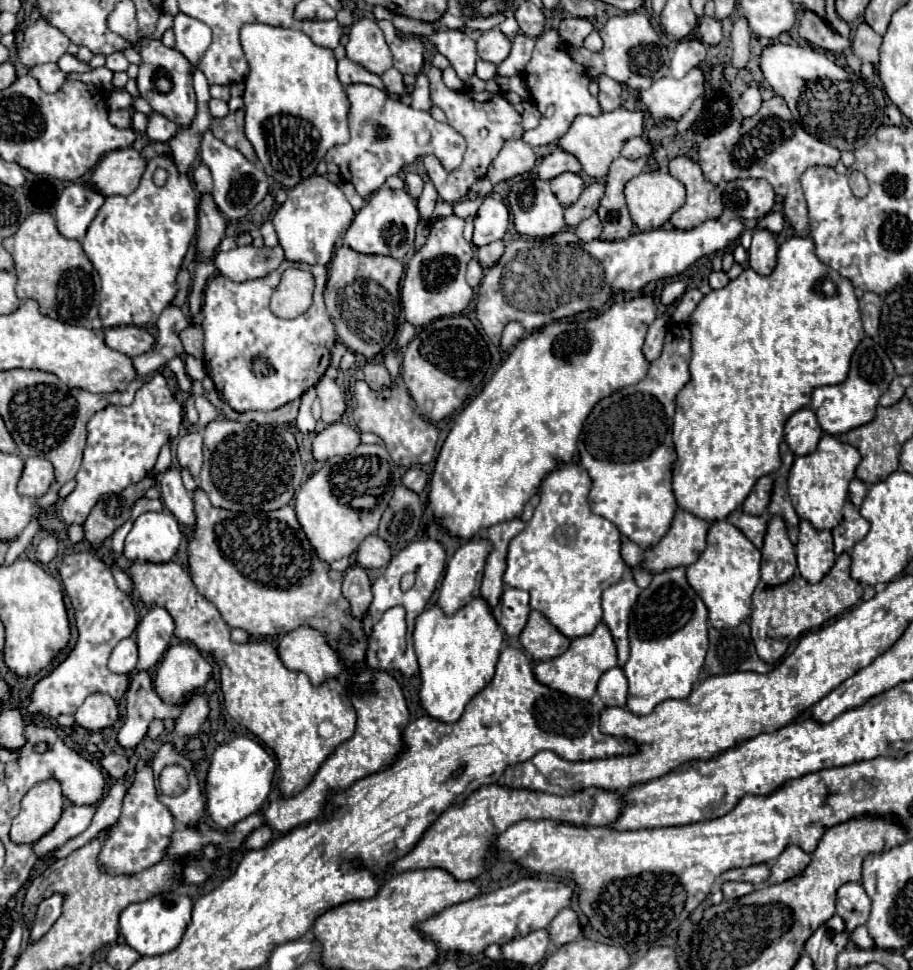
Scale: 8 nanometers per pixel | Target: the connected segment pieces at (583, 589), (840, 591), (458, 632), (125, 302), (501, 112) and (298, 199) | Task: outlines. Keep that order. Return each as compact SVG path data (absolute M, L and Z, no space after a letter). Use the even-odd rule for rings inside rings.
M566 465L552 471L540 485L540 503L534 509L534 517L508 547L504 571L504 583L508 587L526 589L530 593L530 607L540 611L568 639L584 637L594 631L594 627L602 621L602 591L618 583L626 571L620 557L620 531L604 517L598 517L590 511L588 493L590 477L584 467Z
M842 553L836 559L836 565L820 585L810 585L802 577L794 577L792 585L796 585L798 591L792 591L790 585L784 583L778 587L756 589L752 595L752 641L766 663L775 663L784 656L788 645L786 639L798 639L804 631L818 629L826 619L854 607L862 597L862 585L850 577L848 553Z
M480 597L472 599L466 607L458 609L454 615L446 615L438 605L430 605L416 617L414 627L414 649L420 663L420 701L430 715L436 719L448 719L454 723L460 719L468 699L492 679L504 635L498 629L498 623Z
M158 155L150 159L138 189L128 197L106 197L104 205L100 207L96 219L88 227L88 233L82 241L86 257L92 261L94 269L102 279L100 319L104 329L124 327L124 325L138 325L138 327L154 325L162 309L172 303L176 295L176 275L190 247L190 241L196 233L196 209L198 209L198 193L194 191L190 177L178 171L170 155ZM156 167L164 167L170 173L164 187L156 187L152 181L152 173ZM176 215L180 215L180 221L174 221Z
M430 67L426 75L430 77L430 99L432 99L432 103L438 105L446 113L448 125L454 127L458 133L462 133L466 143L468 143L464 161L462 161L458 171L452 171L452 173L444 171L444 167L440 167L440 163L434 157L424 159L424 169L430 177L430 181L434 183L440 199L454 205L456 201L466 197L466 193L470 191L474 181L478 181L486 175L488 165L500 153L502 145L508 139L520 139L522 137L522 133L524 133L522 131L522 117L500 93L488 93L488 91L484 91L484 93L456 93L444 85L440 69Z
M312 175L304 179L304 183L298 183L296 187L292 187L292 191L288 191L288 199L274 213L272 223L276 227L286 259L302 261L310 265L316 265L316 263L326 265L332 257L334 243L350 227L352 219L354 219L354 209L350 207L342 189L330 183L322 175Z

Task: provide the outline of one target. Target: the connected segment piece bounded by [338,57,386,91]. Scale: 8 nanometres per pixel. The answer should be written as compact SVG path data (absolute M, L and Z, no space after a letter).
M348 57L338 61L338 79L342 85L352 85L352 83L366 83L372 85L380 91L386 91L382 79L378 75L372 75L370 71L364 71L364 67L360 67L358 63L352 63Z

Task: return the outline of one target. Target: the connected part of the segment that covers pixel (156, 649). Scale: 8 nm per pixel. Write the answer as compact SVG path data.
M162 607L150 609L136 629L140 649L140 661L136 667L138 669L154 667L168 649L172 633L174 633L174 621L168 615L168 611Z

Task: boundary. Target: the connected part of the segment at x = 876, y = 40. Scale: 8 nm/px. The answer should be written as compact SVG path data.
M860 23L858 29L854 31L854 43L852 43L852 51L856 53L856 57L862 63L878 63L878 49L882 43L882 35L876 35L872 31L872 27L868 27L866 23Z

